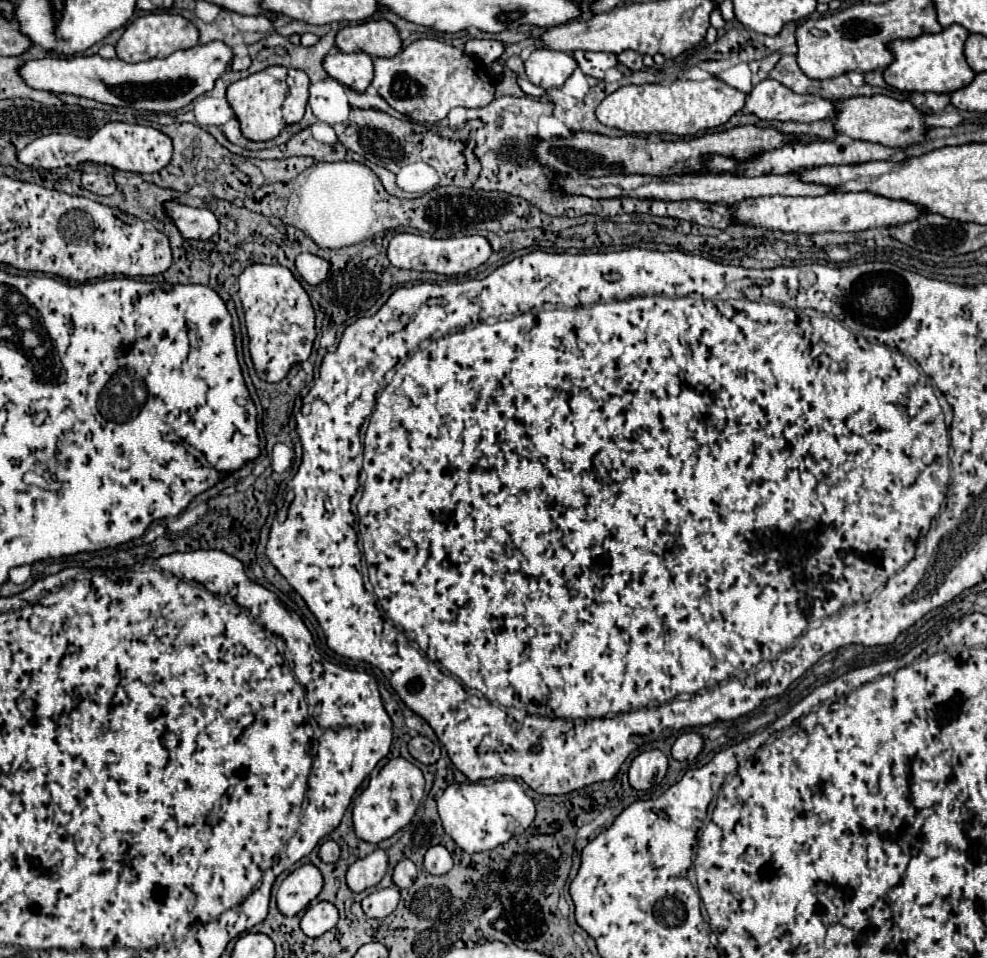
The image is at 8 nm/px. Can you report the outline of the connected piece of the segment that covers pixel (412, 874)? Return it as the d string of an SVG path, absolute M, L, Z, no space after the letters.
M403 859L403 861L397 863L397 867L393 871L393 883L397 887L401 887L401 889L403 887L411 887L413 881L415 881L415 877L417 877L417 867L415 867L413 861Z

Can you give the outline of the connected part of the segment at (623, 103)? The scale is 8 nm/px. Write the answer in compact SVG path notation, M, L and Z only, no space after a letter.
M717 77L705 81L675 81L671 85L625 85L607 95L597 107L597 119L607 127L617 127L633 135L673 133L679 137L715 129L729 121L745 105L745 93L729 87Z

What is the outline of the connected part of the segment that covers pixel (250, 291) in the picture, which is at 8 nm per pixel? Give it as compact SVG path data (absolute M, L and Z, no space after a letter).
M249 265L239 275L239 299L245 311L249 353L259 379L277 383L297 363L307 361L315 339L315 313L311 301L287 267Z

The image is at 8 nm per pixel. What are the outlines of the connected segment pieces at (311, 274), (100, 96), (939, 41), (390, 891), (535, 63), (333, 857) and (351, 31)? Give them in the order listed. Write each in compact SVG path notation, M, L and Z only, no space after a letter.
M299 253L295 257L295 269L309 285L319 285L329 273L329 261L311 253Z
M215 41L175 51L165 59L149 59L141 63L123 63L121 59L101 59L99 55L47 57L39 61L27 61L21 67L21 75L27 81L27 85L41 91L71 93L115 107L171 113L189 105L199 95L211 91L215 81L229 69L231 59L233 59L231 47L225 45L223 41Z
M949 25L939 33L925 33L913 39L895 39L887 43L887 49L893 53L893 63L885 67L883 79L887 85L899 91L931 91L931 93L951 93L959 87L971 83L971 67L963 55L963 43L969 31L961 25Z
M387 887L387 889L379 889L373 891L371 895L367 895L361 901L361 907L365 911L367 917L373 919L383 919L389 913L393 913L399 905L399 889L397 887Z
M535 49L525 61L525 73L529 81L543 89L561 87L575 67L577 61L569 53L553 49Z
M325 841L323 845L321 845L321 849L319 849L319 857L325 861L325 863L335 863L337 859L339 859L339 853L341 853L341 849L339 849L339 845L335 843L335 841Z
M369 19L343 27L337 33L335 45L345 53L363 51L371 57L395 57L401 51L401 37L397 27L387 19Z

